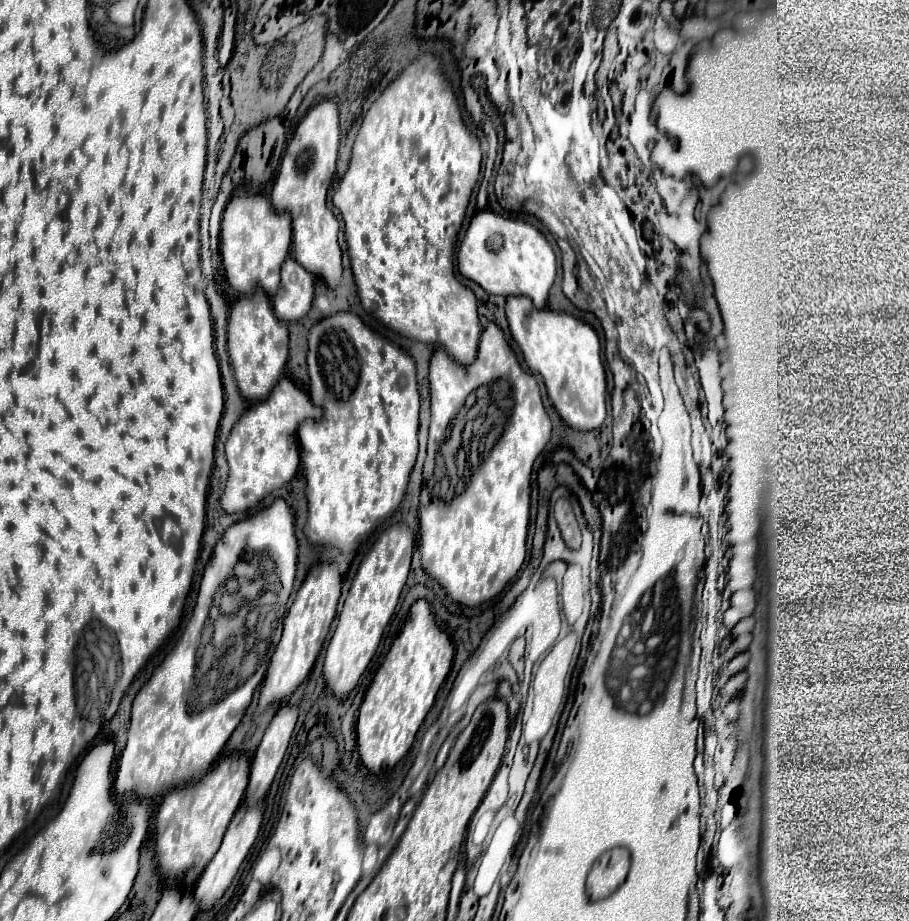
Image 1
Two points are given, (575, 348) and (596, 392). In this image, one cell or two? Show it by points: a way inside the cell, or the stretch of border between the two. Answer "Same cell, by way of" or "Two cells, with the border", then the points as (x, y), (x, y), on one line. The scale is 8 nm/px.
Same cell, by way of (583, 371)

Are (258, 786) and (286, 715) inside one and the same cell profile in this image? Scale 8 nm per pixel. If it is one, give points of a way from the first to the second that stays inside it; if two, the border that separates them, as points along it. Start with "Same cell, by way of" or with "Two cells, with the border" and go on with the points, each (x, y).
Same cell, by way of (274, 752)

